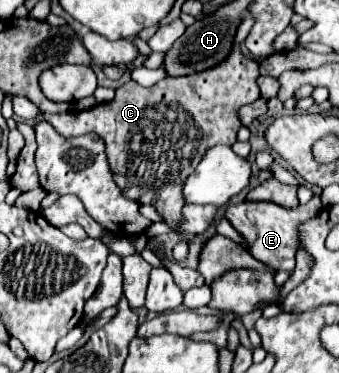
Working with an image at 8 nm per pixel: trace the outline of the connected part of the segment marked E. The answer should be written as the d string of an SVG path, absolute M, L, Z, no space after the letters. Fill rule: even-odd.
M314 195L308 204L302 204L296 210L284 210L282 206L276 206L270 202L242 202L242 204L230 206L226 210L226 218L234 226L234 230L244 238L248 252L256 260L272 266L274 270L292 270L294 250L298 250L298 226L314 218L320 212L320 208L323 206L317 195Z

